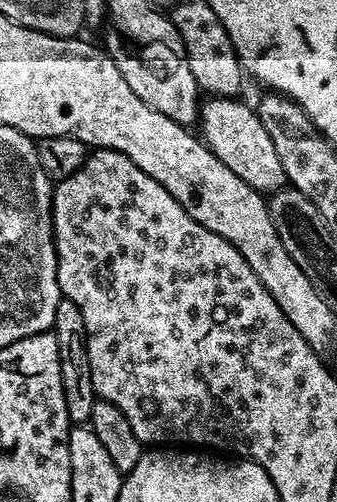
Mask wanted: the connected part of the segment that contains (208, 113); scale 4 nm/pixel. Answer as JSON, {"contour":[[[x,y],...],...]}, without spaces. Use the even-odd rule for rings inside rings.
{"contour":[[[211,97],[201,105],[201,140],[208,149],[237,175],[249,187],[258,193],[270,195],[288,184],[285,167],[281,167],[281,159],[277,159],[277,151],[273,147],[273,139],[269,139],[269,131],[261,123],[258,112],[251,109],[243,99],[233,97]]]}

